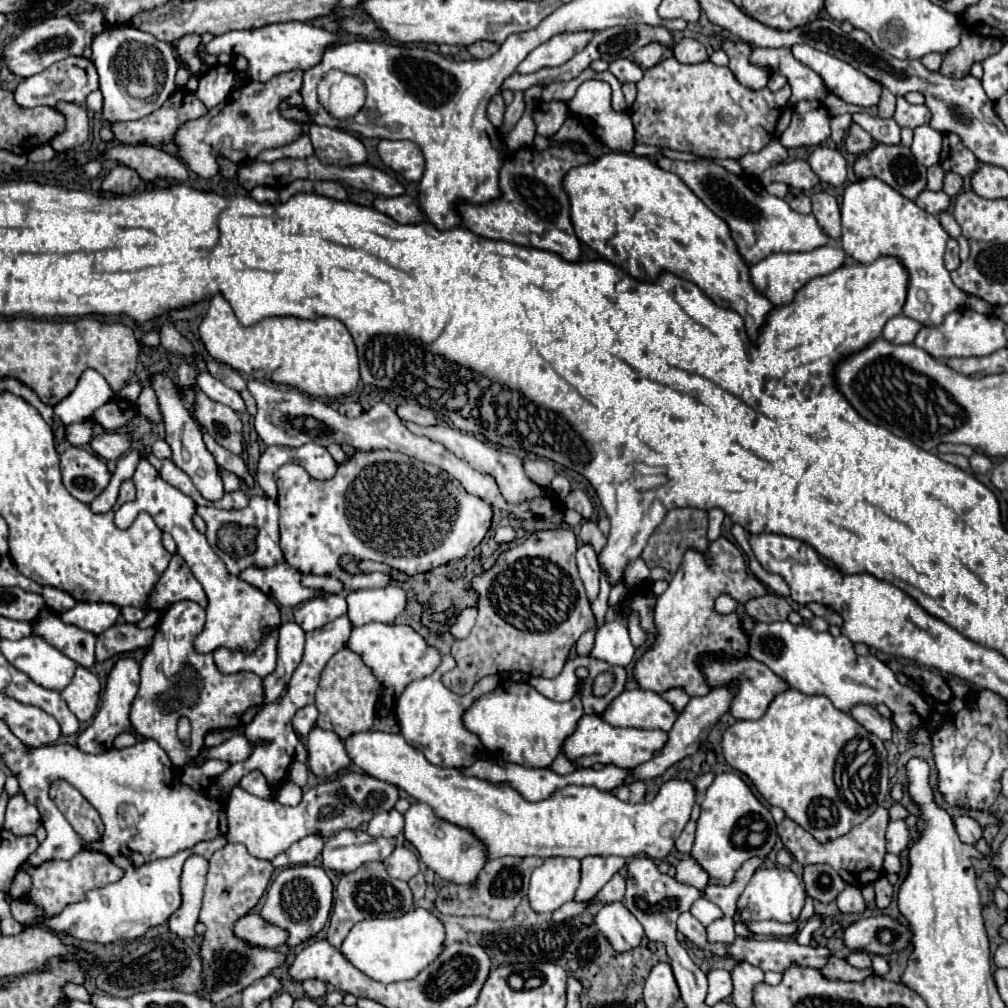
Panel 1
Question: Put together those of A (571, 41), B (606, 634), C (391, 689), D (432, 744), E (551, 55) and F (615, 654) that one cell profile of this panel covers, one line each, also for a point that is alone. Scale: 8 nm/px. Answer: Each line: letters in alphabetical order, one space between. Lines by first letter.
A E
B F
C
D

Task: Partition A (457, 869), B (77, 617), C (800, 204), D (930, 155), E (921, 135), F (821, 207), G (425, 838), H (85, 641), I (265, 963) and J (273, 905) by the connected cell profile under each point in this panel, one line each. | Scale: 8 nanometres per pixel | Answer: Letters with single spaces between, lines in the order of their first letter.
A G
B
C
D E
F
H
I
J

